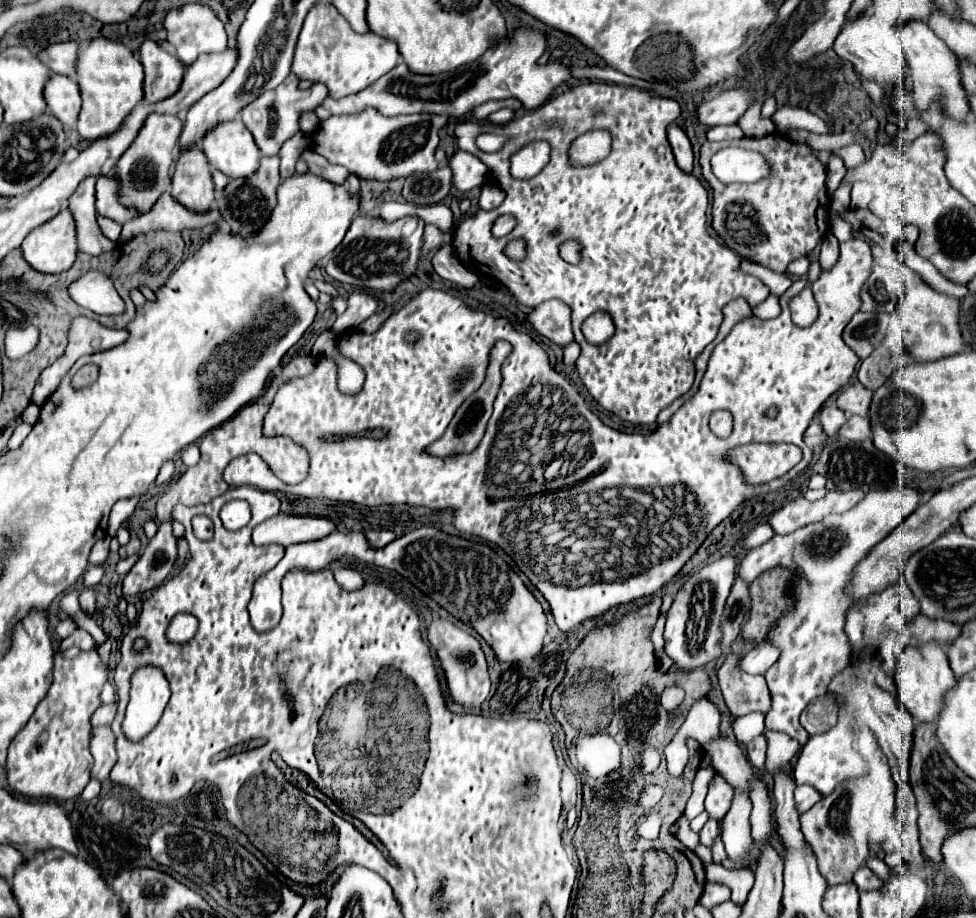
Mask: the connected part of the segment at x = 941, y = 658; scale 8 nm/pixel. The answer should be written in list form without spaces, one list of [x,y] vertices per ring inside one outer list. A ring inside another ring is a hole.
[[[928,643],[922,647],[906,647],[898,659],[896,688],[898,699],[910,711],[916,721],[936,721],[944,707],[944,697],[956,687],[956,677],[948,665],[946,649],[940,643]]]

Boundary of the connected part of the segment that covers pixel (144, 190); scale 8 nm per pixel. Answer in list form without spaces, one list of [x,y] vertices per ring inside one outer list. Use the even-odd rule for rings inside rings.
[[[152,113],[146,117],[136,139],[116,165],[116,175],[122,181],[120,195],[126,205],[134,205],[140,209],[140,213],[148,213],[158,197],[170,187],[170,167],[174,161],[174,147],[178,147],[180,129],[182,121],[178,115]]]

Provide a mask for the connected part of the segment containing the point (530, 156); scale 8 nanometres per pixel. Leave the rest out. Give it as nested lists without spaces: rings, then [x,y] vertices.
[[[536,141],[512,155],[510,173],[516,179],[530,179],[538,175],[548,161],[550,161],[550,145],[546,141]]]

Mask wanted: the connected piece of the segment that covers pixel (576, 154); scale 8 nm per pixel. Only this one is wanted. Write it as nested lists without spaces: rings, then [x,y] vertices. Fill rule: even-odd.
[[[604,129],[588,131],[570,147],[570,161],[572,165],[592,165],[602,161],[610,153],[610,133]]]

